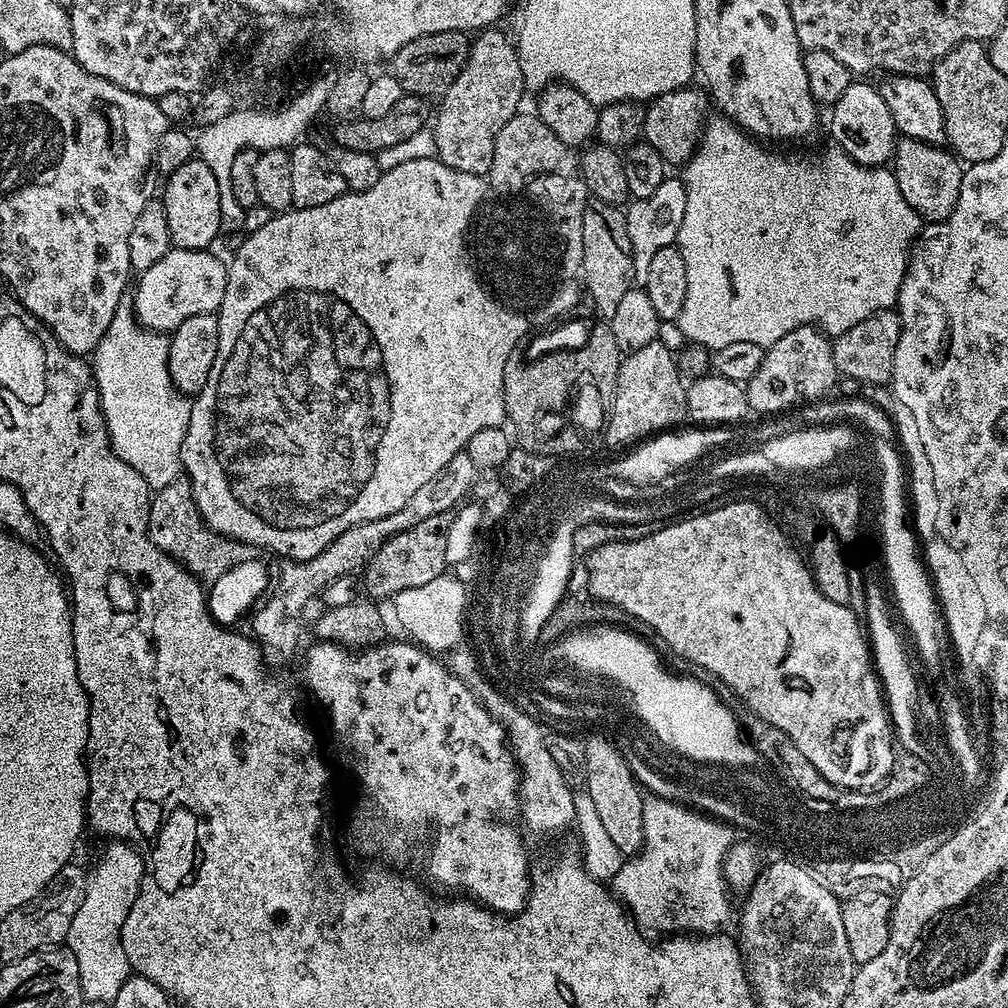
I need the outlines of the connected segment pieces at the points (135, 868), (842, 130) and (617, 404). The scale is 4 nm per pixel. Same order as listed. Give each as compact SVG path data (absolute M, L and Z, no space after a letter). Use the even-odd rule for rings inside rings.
M112 840L105 844L108 845L87 871L86 894L70 924L65 945L77 959L79 982L85 1000L106 1001L110 1004L132 974L122 946L121 930L140 893L144 859L132 845L123 841Z
M853 82L846 86L842 98L831 105L832 121L828 128L832 131L835 147L841 148L854 162L864 164L868 168L879 168L887 165L896 154L898 133L894 114L886 107L879 87L874 83L860 84Z
M660 338L652 340L641 349L627 353L620 361L616 388L612 391L612 399L606 413L606 417L612 422L611 435L608 437L608 442L611 445L617 445L623 449L627 444L635 445L653 434L675 429L677 426L683 425L680 423L685 423L688 414L686 384L685 381L680 381L682 372L678 367L677 357L672 357L671 350L663 344L662 340Z

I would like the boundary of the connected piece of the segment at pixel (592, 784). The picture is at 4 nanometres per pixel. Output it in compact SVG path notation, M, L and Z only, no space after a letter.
M591 739L582 744L584 750L584 772L588 775L586 790L594 798L594 806L601 816L605 829L614 838L614 846L623 852L625 857L635 856L644 841L642 826L642 806L645 797L629 768L624 768L621 755L615 743L605 739Z

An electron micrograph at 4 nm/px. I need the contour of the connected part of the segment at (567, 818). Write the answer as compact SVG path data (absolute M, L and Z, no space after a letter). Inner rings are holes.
M471 651L456 652L450 661L450 667L469 688L473 689L482 701L488 713L495 716L504 726L508 738L508 747L512 749L516 761L518 775L520 777L520 816L523 827L537 832L540 836L548 836L551 832L560 832L564 827L573 823L572 815L572 792L564 781L565 769L552 756L549 741L544 741L545 725L530 713L522 711L508 698L508 696L489 691L480 687L480 679L476 673L476 658Z

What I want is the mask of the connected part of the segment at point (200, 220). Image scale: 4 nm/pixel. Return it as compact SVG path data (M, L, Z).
M202 159L187 160L178 166L176 172L167 177L168 185L164 188L162 199L166 210L166 222L170 226L170 238L178 248L198 248L212 246L216 235L221 235L219 222L218 180L213 171Z

